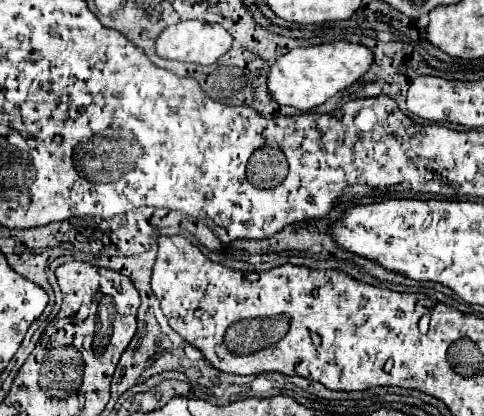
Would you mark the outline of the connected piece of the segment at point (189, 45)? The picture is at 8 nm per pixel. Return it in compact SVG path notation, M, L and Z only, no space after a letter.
M182 20L168 26L156 40L158 56L194 64L214 64L232 46L232 34L220 24Z

